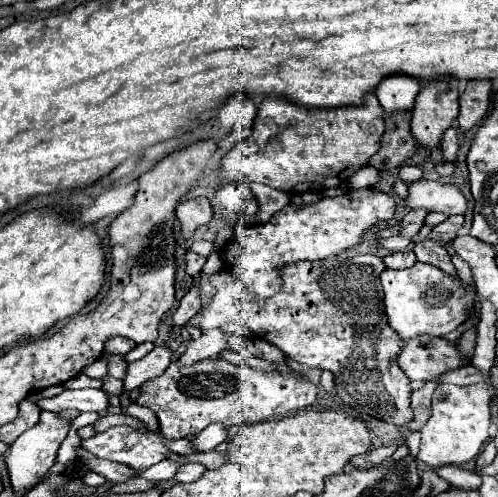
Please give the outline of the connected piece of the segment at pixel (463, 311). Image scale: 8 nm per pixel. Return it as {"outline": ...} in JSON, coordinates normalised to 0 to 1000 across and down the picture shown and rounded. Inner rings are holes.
{"outline":[[[837,527],[825,543],[773,543],[765,551],[765,571],[773,584],[773,628],[781,636],[785,660],[821,684],[841,672],[894,676],[910,668],[938,644],[938,624],[954,600],[954,575],[934,571],[926,559],[894,551],[890,543]]]}

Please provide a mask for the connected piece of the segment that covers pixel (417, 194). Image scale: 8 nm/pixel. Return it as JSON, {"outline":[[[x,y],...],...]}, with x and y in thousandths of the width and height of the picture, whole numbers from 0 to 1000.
{"outline":[[[837,362],[821,370],[821,394],[813,398],[813,410],[821,423],[857,419],[865,427],[890,427],[898,435],[938,427],[938,402],[926,378],[878,362]]]}

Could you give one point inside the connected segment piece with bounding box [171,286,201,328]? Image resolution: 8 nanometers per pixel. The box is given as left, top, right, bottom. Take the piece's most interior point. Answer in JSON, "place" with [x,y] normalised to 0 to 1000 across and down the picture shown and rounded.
{"place":[382,614]}

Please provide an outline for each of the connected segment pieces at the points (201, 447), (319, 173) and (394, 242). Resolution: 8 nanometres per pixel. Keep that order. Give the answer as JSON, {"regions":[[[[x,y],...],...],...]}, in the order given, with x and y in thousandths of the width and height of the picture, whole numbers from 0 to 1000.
{"regions":[[[[424,853],[424,857],[416,857],[412,865],[404,865],[404,869],[384,885],[384,893],[388,893],[388,901],[392,901],[396,909],[420,909],[420,905],[428,905],[436,893],[452,889],[452,885],[456,885],[456,873],[460,873],[456,857]]],[[[733,189],[729,209],[717,217],[596,217],[596,209],[580,209],[580,201],[564,201],[564,193],[532,193],[520,209],[516,237],[508,249],[508,270],[480,286],[468,302],[460,302],[444,318],[444,334],[436,346],[440,366],[524,366],[552,382],[568,386],[649,386],[653,378],[681,374],[689,362],[701,362],[721,338],[737,334],[741,318],[761,302],[765,274],[773,266],[769,217],[757,193]]],[[[795,473],[763,483],[763,491],[783,507],[809,505],[825,489],[819,477]]]]}

